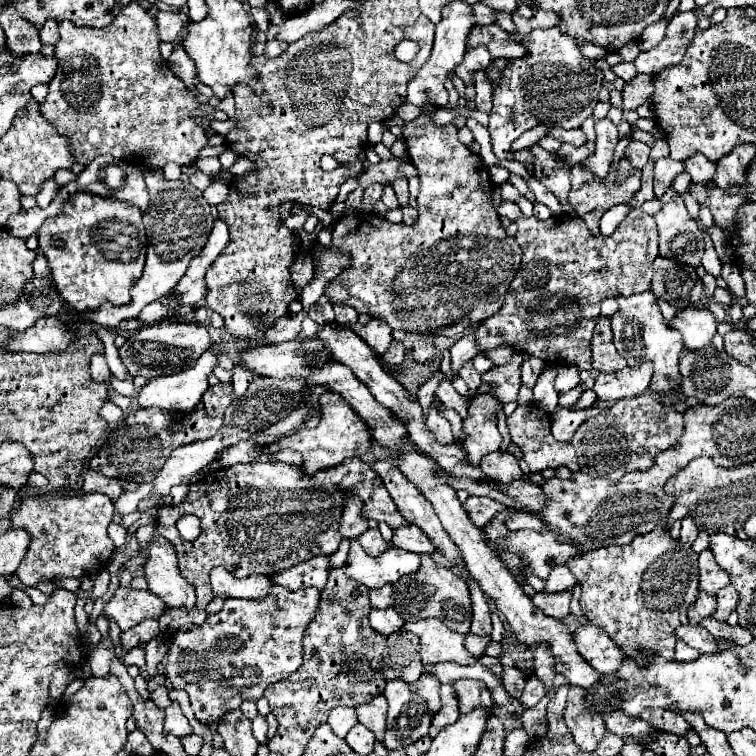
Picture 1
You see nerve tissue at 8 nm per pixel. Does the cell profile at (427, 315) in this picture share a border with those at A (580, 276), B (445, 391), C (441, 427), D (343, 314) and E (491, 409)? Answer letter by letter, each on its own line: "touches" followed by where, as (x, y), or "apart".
A: touches (508, 284)
B: apart
C: apart
D: touches (348, 305)
E: apart

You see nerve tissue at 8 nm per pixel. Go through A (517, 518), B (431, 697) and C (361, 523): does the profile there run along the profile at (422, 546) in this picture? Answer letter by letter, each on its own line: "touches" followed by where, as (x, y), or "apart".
A: apart
B: apart
C: apart

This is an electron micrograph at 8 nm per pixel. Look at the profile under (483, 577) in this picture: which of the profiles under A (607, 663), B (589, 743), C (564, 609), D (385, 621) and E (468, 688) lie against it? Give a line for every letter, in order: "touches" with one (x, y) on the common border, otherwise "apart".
A: touches (583, 657)
B: touches (580, 687)
C: touches (543, 611)
D: apart
E: apart

